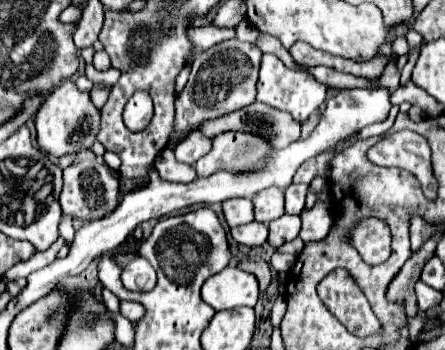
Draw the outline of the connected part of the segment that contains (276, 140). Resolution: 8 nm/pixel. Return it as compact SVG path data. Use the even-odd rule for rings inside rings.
M252 102L250 106L216 120L206 120L196 130L208 138L228 130L256 132L260 136L266 136L276 148L286 148L290 142L300 138L300 124L290 114L270 108L262 102Z

